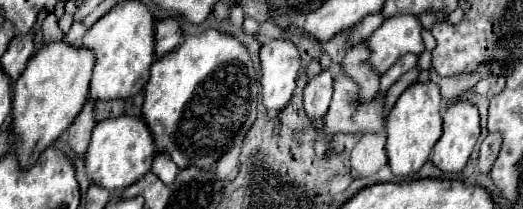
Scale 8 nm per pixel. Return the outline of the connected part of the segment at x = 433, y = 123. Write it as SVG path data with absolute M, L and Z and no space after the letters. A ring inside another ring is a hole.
M416 81L398 97L398 101L394 103L394 107L386 117L386 131L388 131L386 153L388 153L388 165L394 175L402 177L416 173L428 161L432 147L442 135L440 109L442 109L442 95L438 85L432 81L428 83Z

